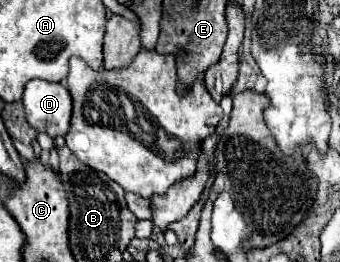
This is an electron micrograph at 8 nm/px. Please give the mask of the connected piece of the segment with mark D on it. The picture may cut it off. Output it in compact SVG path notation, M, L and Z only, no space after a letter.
M32 79L24 87L24 113L32 129L48 133L52 139L64 137L70 129L72 99L62 83Z

